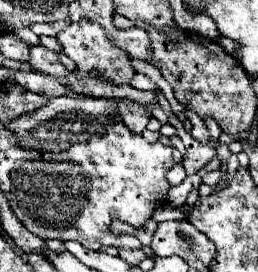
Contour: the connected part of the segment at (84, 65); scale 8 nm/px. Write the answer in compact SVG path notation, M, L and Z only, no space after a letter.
M81 19L77 23L71 23L65 31L61 31L57 35L57 41L63 47L63 51L75 61L77 69L73 71L73 75L77 79L93 77L93 79L99 79L99 81L109 81L109 83L115 83L115 85L123 85L123 83L129 83L133 79L133 75L135 75L129 53L125 49L117 47L107 37L107 31L97 21Z

